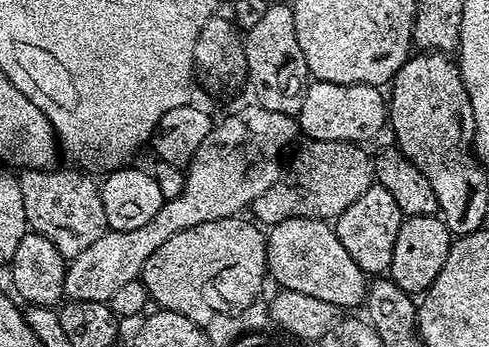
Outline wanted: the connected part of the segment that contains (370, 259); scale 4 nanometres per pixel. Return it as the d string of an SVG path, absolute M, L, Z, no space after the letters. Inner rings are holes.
M378 182L372 184L345 214L333 221L337 238L341 238L341 246L349 250L349 258L361 266L361 270L368 274L383 274L388 271L393 262L393 246L397 246L397 230L401 230L405 217L397 206L393 194L385 190Z

